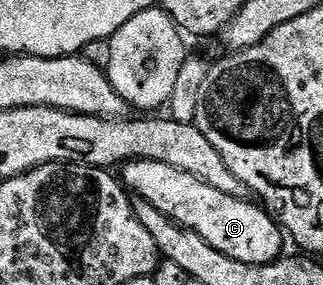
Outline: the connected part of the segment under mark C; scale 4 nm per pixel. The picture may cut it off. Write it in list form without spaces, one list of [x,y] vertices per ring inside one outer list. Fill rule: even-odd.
[[[155,160],[126,162],[120,167],[119,178],[130,195],[147,200],[147,204],[159,208],[171,220],[203,236],[215,252],[223,252],[231,260],[266,266],[282,257],[283,231],[273,215],[254,201],[227,196],[227,192],[218,192],[211,184],[203,184],[203,180],[187,172]]]

